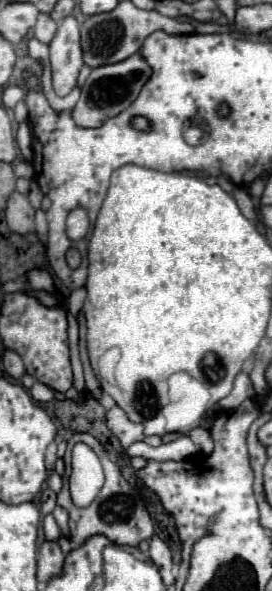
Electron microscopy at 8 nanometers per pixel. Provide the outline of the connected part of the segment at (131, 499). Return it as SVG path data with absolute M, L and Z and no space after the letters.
M75 433L69 441L67 441L67 453L65 453L65 463L69 463L69 457L71 457L71 447L75 443L87 443L99 457L99 461L103 463L103 469L105 469L105 481L107 485L103 485L103 489L99 491L97 499L89 505L89 507L75 507L71 497L69 497L69 491L63 491L57 495L57 505L61 505L67 513L69 513L69 531L71 531L71 543L73 545L81 545L87 537L91 535L105 535L109 541L117 543L117 545L131 545L131 547L137 547L143 539L149 539L153 535L153 523L151 523L151 517L139 497L139 493L125 481L125 477L121 475L119 467L107 457L105 449L101 447L101 443L89 435L89 433Z

